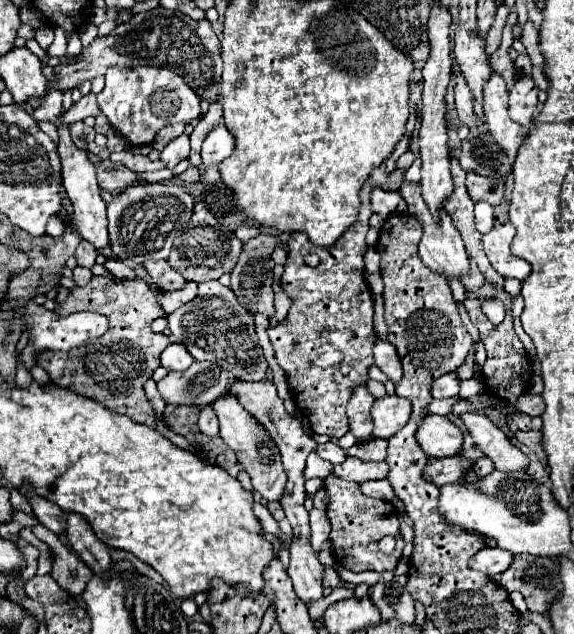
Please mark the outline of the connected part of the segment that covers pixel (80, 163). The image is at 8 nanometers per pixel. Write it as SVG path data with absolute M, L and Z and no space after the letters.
M61 113L55 119L57 131L59 131L59 157L61 157L61 165L63 165L63 185L67 191L67 197L73 203L73 227L77 229L77 233L89 241L91 245L95 245L95 249L107 249L109 247L109 233L107 233L107 223L105 223L105 201L99 195L99 185L97 185L97 173L95 173L95 165L89 161L87 151L81 151L79 147L75 147L73 139L71 139L71 131L69 125L63 121Z

